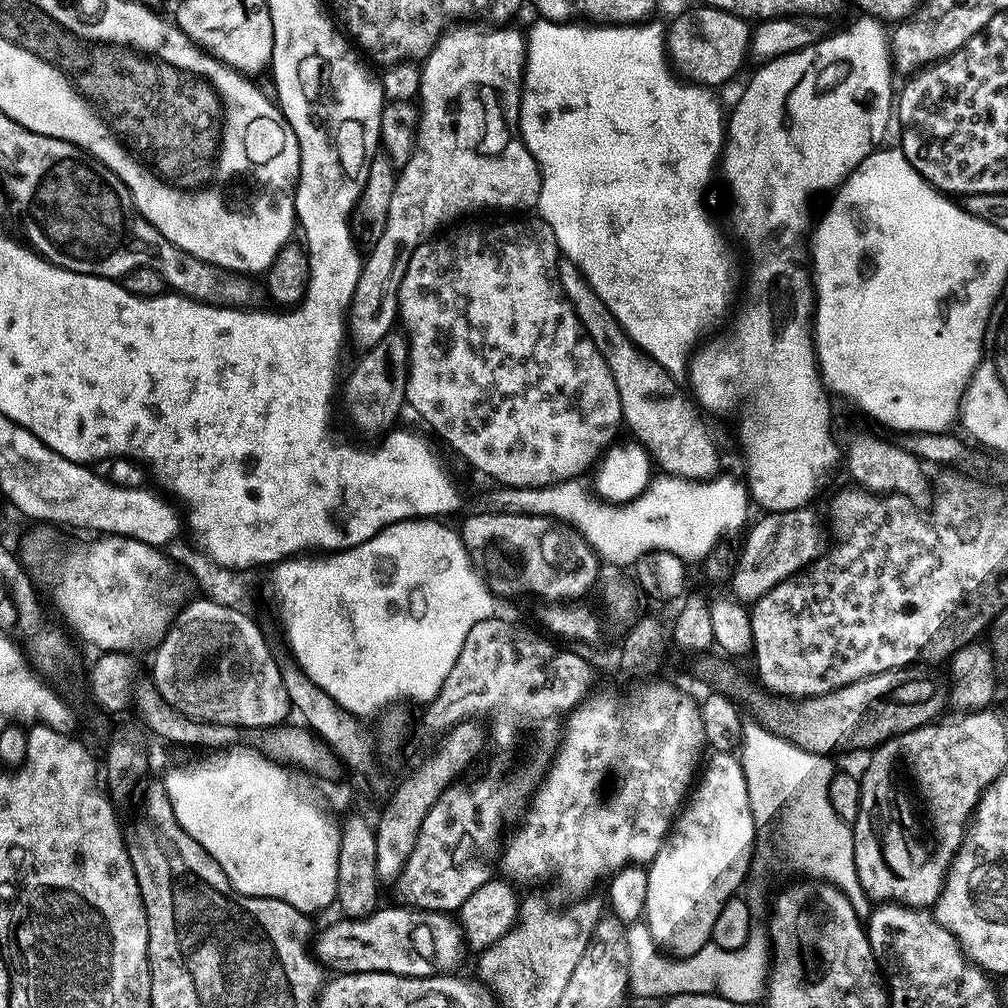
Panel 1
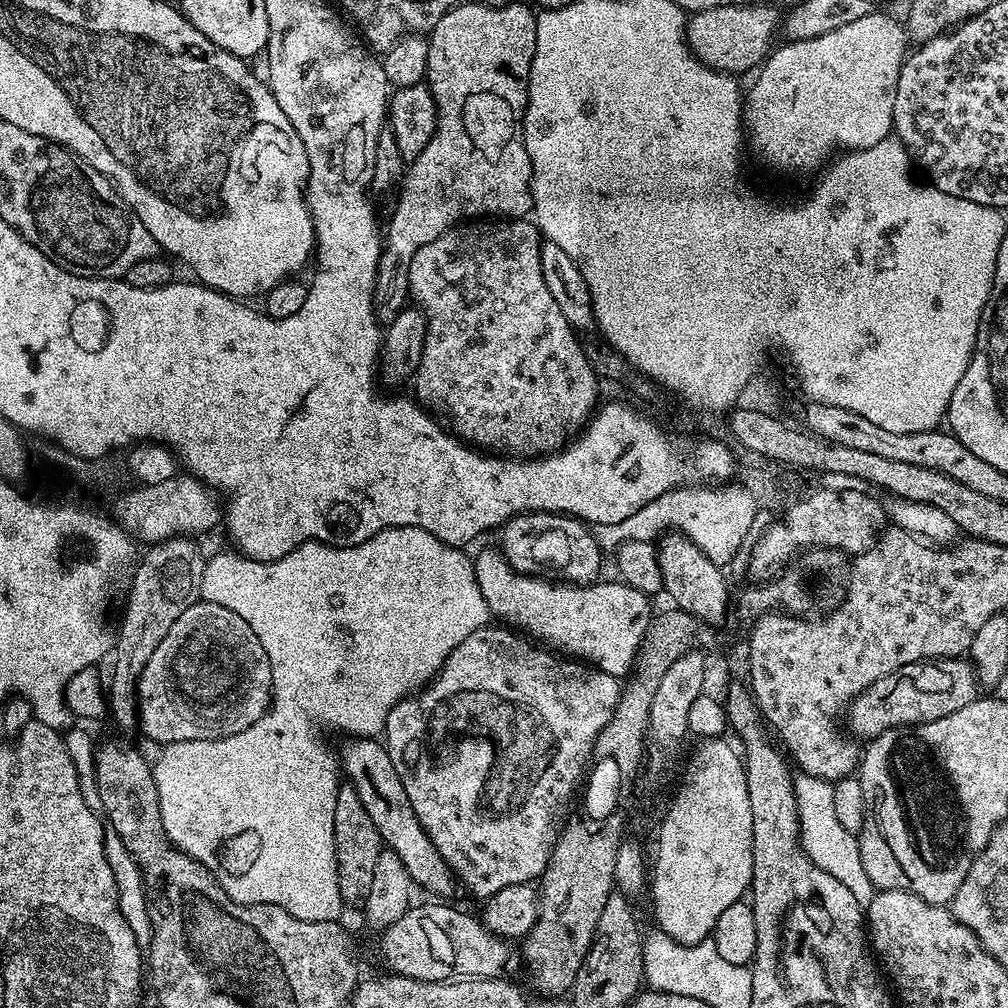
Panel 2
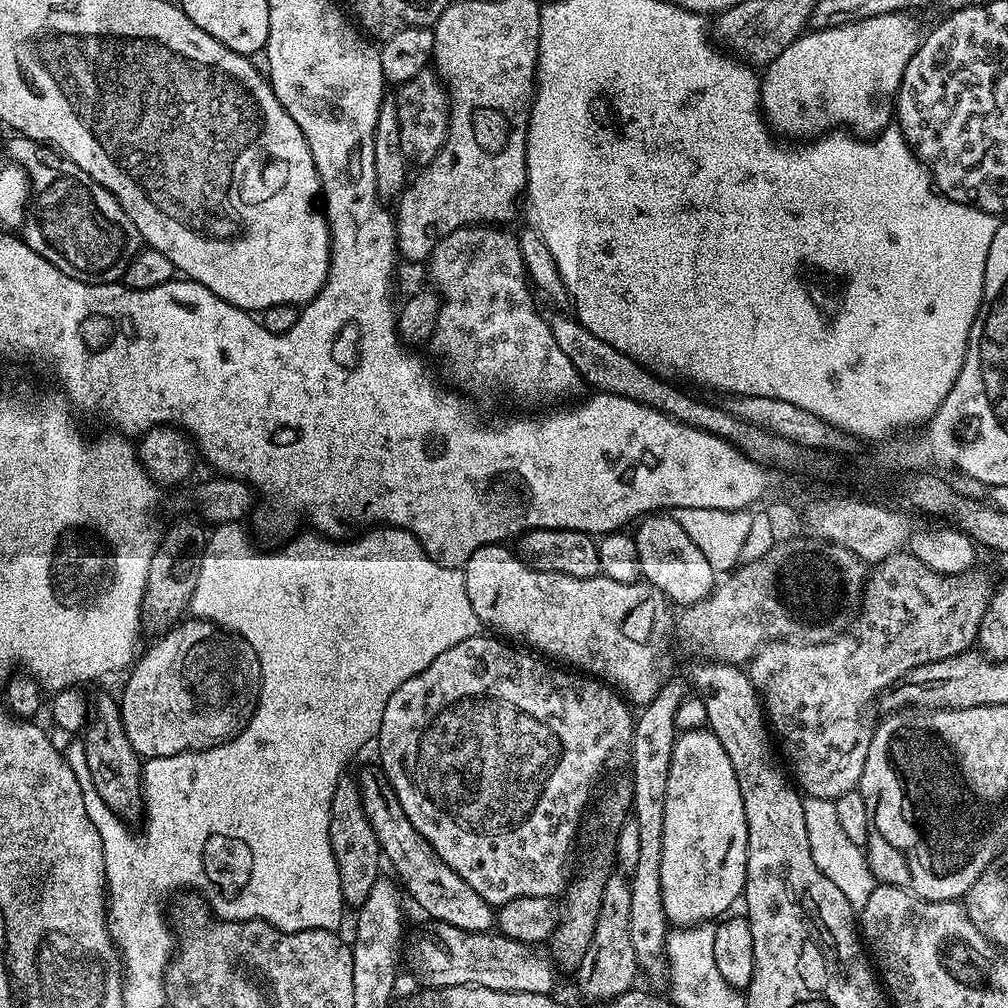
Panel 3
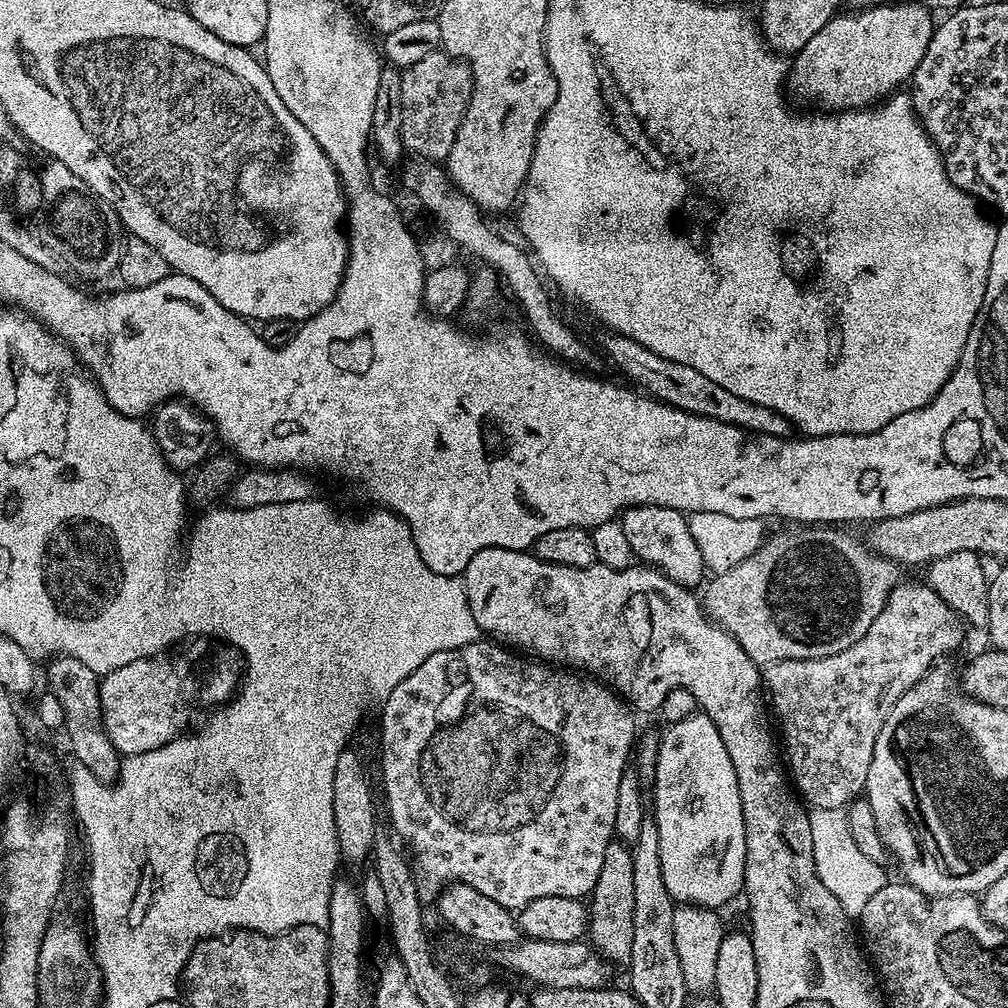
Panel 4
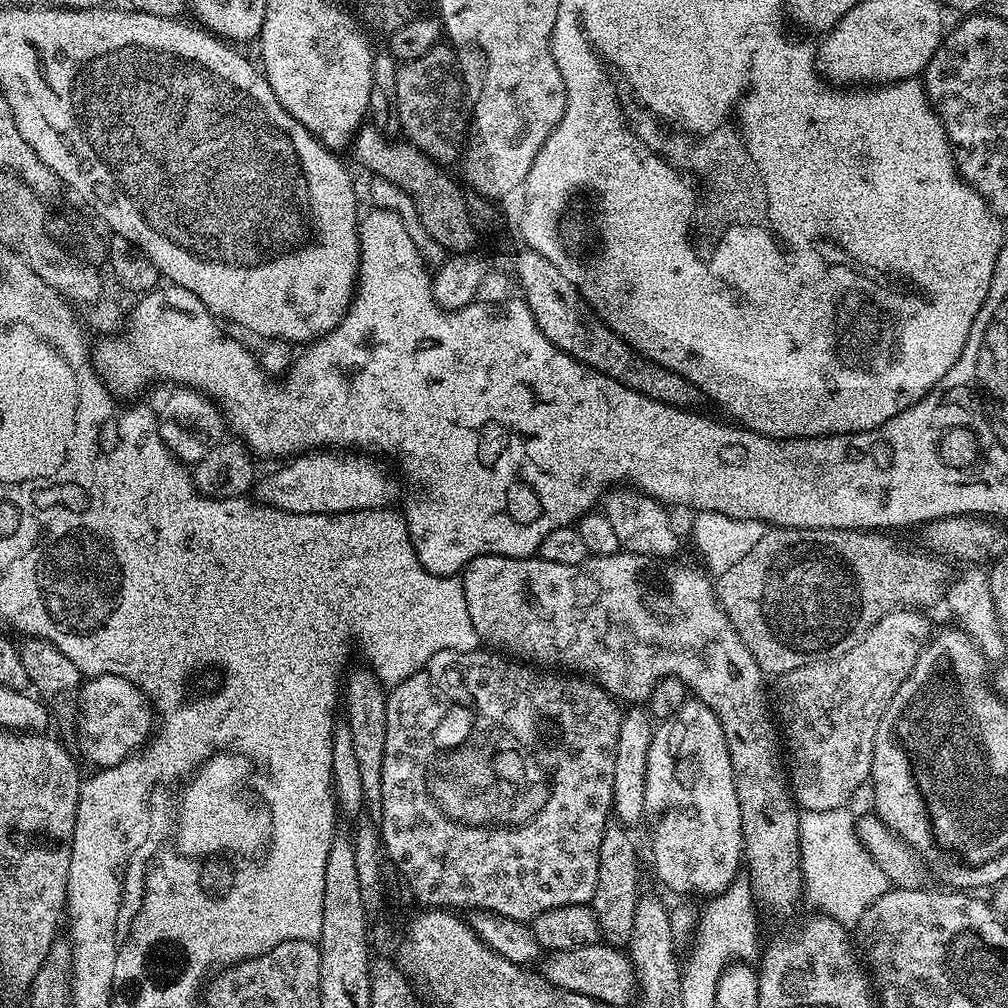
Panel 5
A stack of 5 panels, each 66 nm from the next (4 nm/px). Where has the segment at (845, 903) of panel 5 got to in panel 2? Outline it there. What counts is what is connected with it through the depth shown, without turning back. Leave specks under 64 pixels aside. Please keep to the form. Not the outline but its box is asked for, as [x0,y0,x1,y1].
[794,775,874,906]

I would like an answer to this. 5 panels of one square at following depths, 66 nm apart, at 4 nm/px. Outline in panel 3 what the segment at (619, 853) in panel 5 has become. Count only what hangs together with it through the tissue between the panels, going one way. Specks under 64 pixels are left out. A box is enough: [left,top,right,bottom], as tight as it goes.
[576,872,639,1002]

